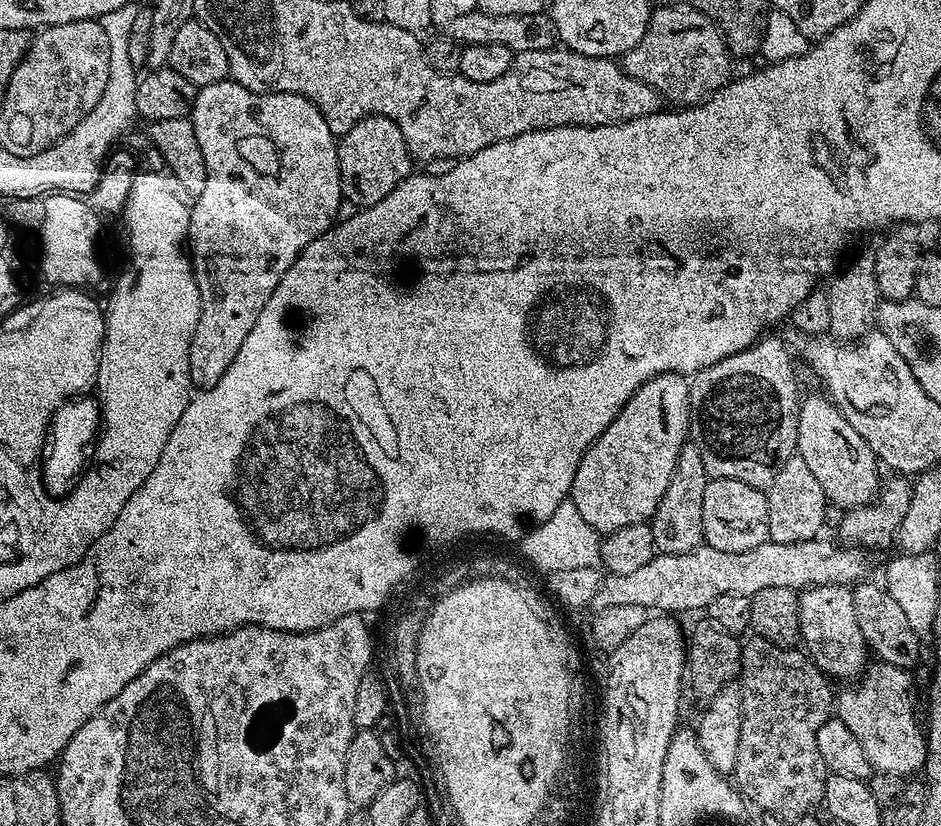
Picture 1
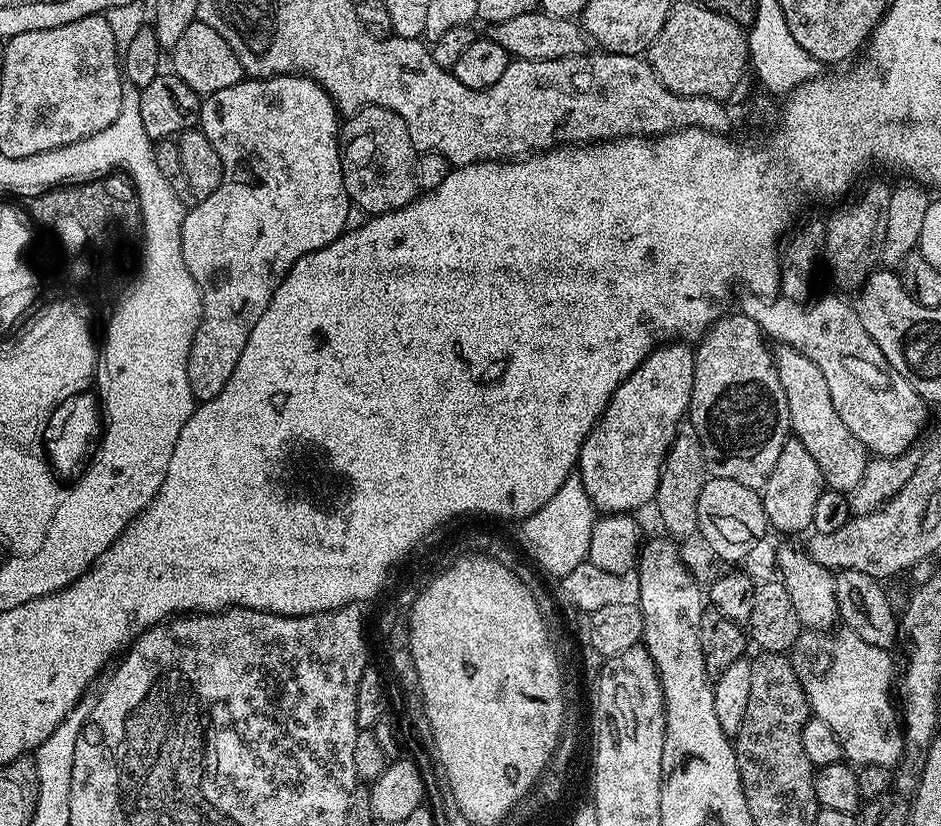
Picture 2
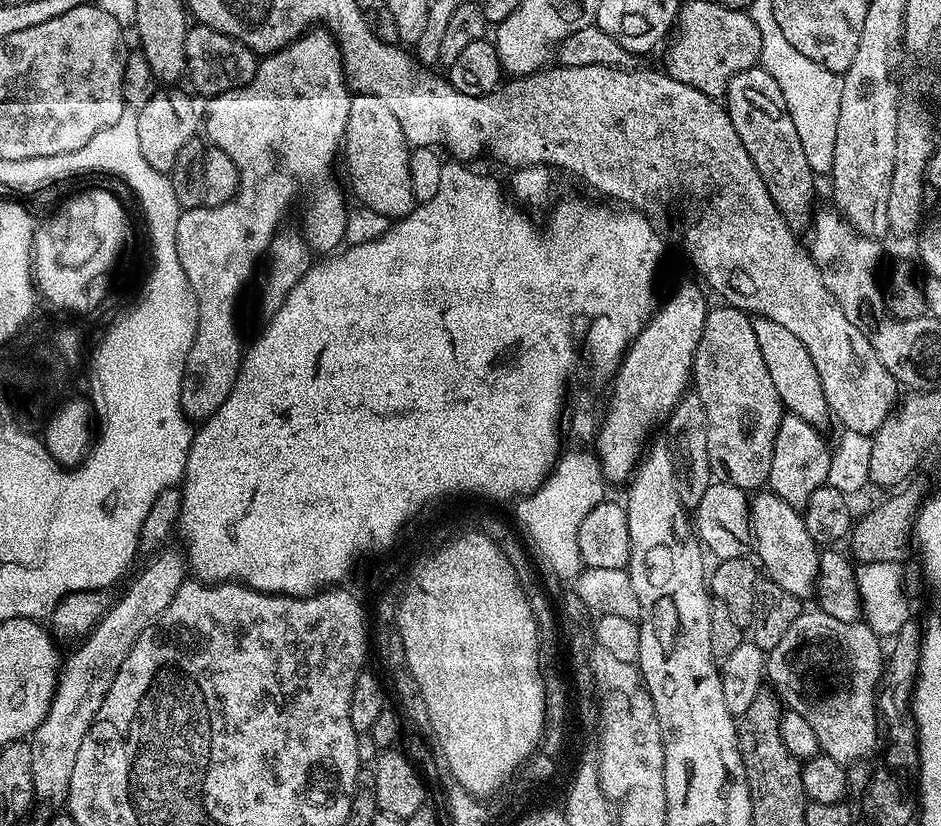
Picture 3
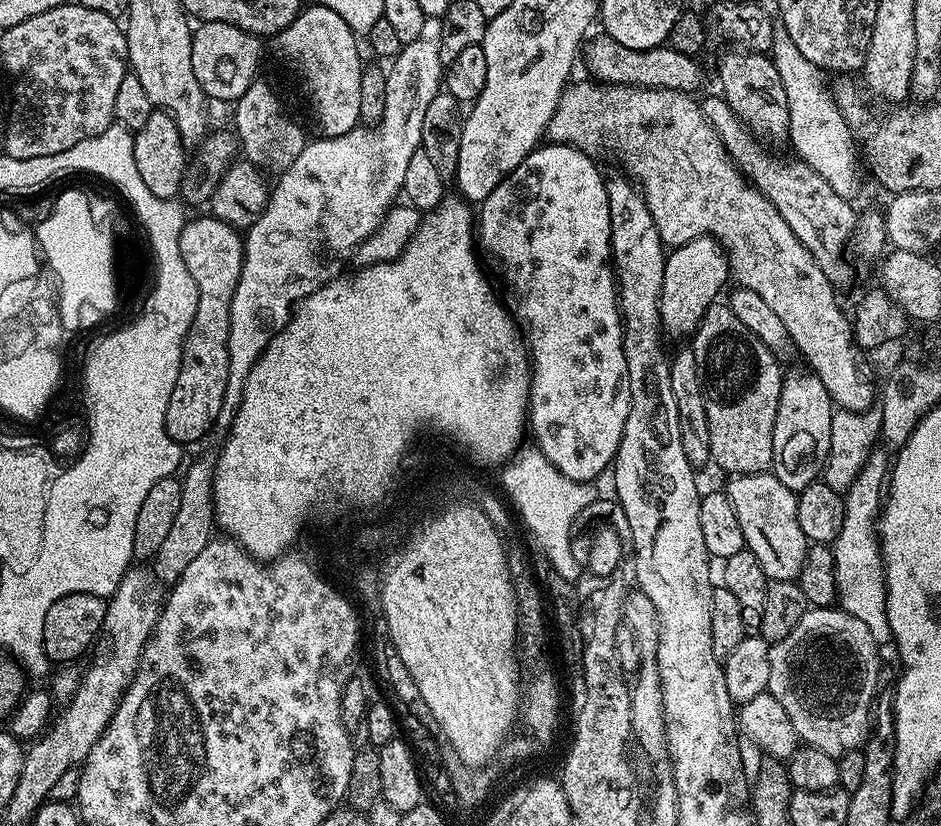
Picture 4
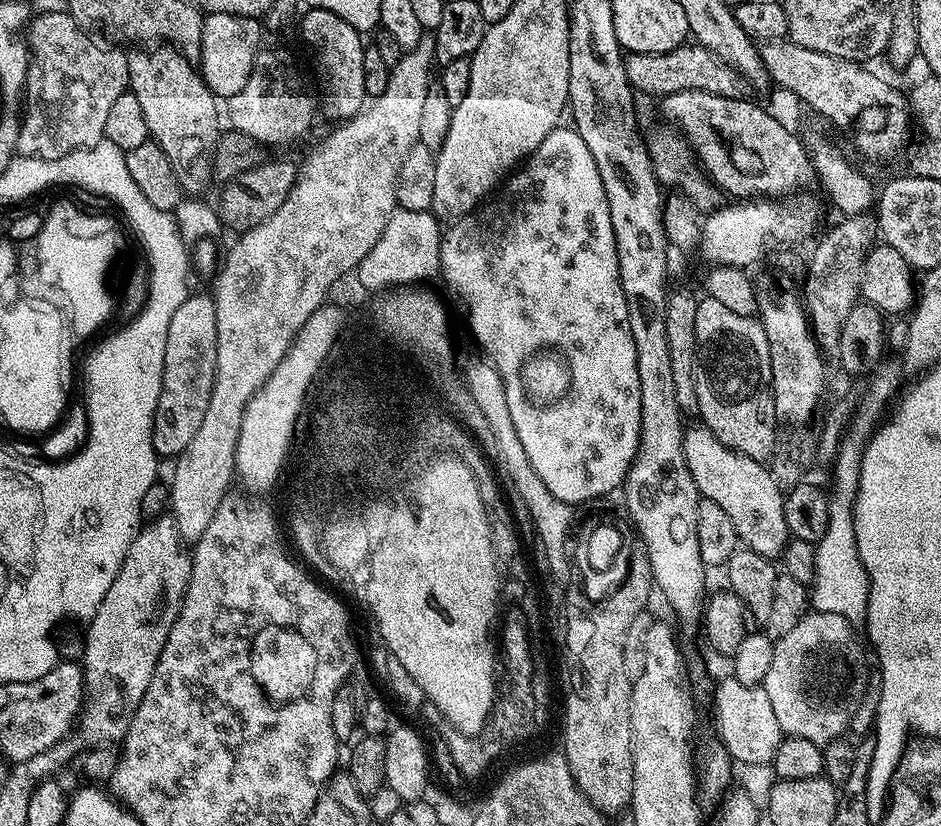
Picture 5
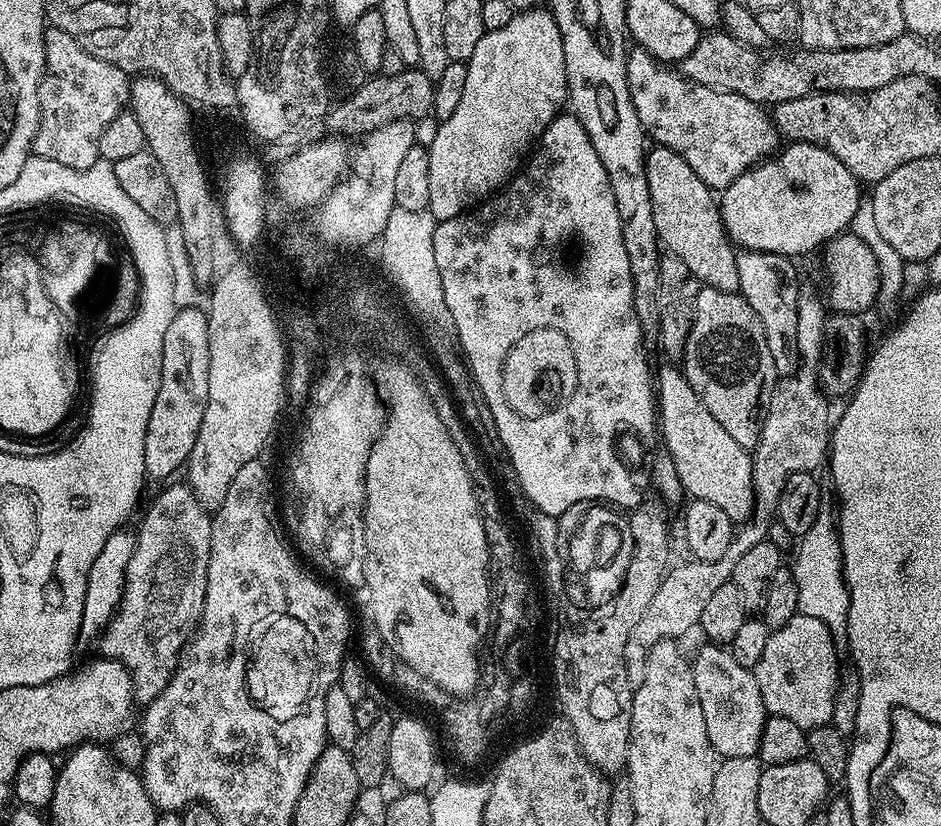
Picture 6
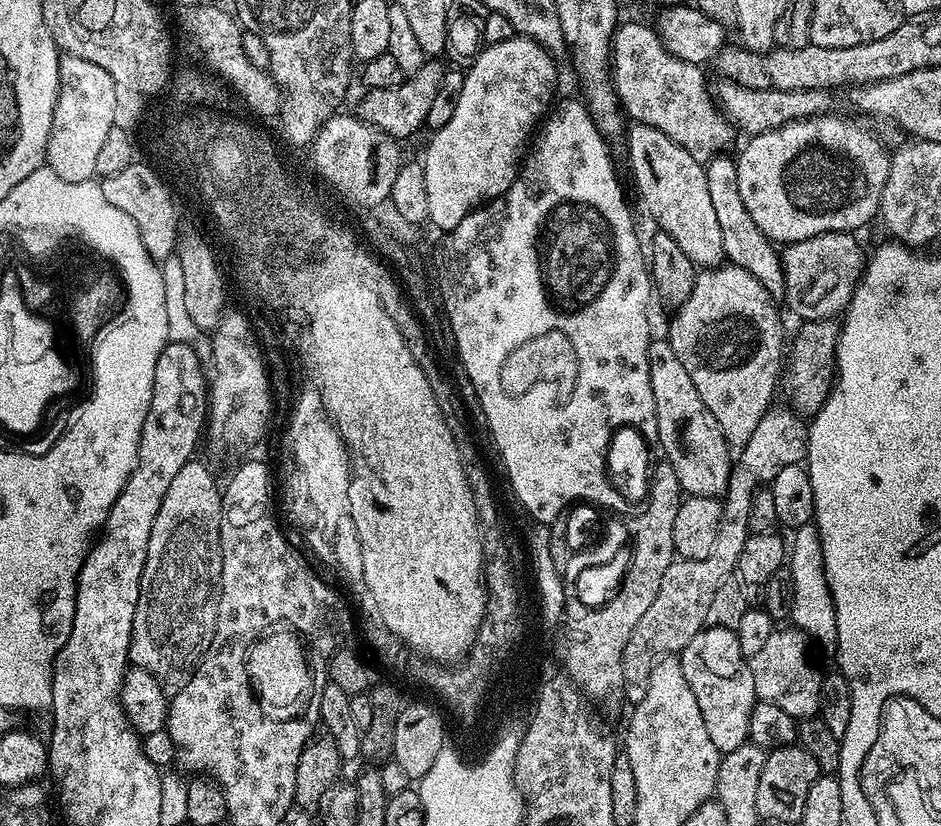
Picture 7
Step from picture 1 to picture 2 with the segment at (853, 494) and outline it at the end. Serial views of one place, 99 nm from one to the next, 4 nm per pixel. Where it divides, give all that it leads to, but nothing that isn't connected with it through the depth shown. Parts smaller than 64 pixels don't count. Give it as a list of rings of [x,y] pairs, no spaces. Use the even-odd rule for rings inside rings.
[[[782,344],[775,349],[774,359],[778,382],[782,382],[786,406],[790,410],[791,435],[800,440],[806,450],[810,450],[829,489],[851,493],[858,482],[862,482],[862,474],[870,459],[868,449],[862,442],[858,442],[858,438],[854,438],[854,434],[850,434],[850,426],[838,418],[838,410],[834,410],[834,402],[826,386],[826,377],[822,370],[818,370],[818,366],[814,366],[814,362],[810,362],[810,358],[806,358],[806,354]]]

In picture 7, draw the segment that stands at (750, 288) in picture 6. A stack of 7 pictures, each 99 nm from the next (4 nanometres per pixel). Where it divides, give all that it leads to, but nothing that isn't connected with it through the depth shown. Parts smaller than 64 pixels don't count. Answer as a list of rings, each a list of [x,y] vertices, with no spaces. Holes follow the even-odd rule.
[[[721,154],[709,160],[704,173],[706,174],[706,190],[710,190],[710,202],[714,206],[714,215],[718,217],[718,226],[722,230],[722,250],[727,263],[738,266],[742,270],[750,270],[754,278],[773,298],[784,295],[784,271],[780,261],[780,252],[777,245],[754,226],[750,212],[742,203],[742,194],[738,194],[738,170],[736,161],[731,155]]]

